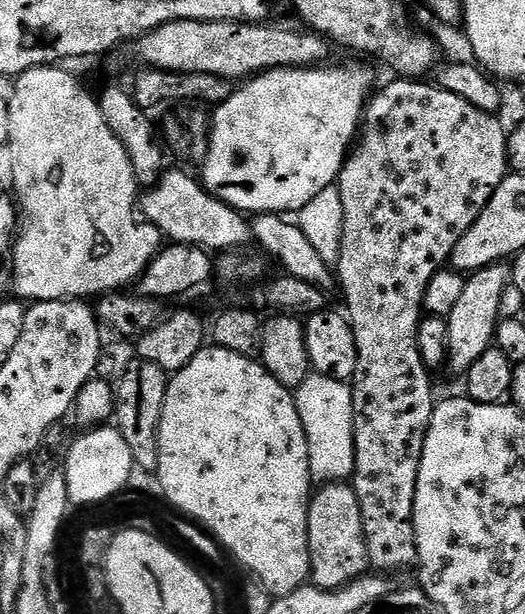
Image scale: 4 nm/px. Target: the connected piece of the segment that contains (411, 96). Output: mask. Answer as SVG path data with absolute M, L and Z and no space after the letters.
M398 77L398 78L395 78L395 80L396 80L396 81L395 81L395 83L390 83L390 84L388 84L388 85L387 85L387 87L386 87L386 88L384 88L384 89L383 89L383 91L382 91L382 92L380 92L380 91L381 91L381 90L379 90L379 91L378 91L378 92L377 92L377 94L375 94L375 95L374 95L374 96L373 96L373 98L371 98L371 99L370 99L370 100L369 100L369 102L367 102L367 104L366 104L366 110L365 110L365 112L364 112L364 122L363 122L363 123L362 123L362 124L361 124L361 127L360 127L360 134L359 134L359 135L358 135L358 136L357 136L357 139L356 139L356 142L355 142L355 143L354 143L354 144L353 144L353 147L352 147L352 150L351 150L351 152L350 152L350 154L349 154L349 155L347 155L347 157L346 157L346 163L345 163L345 165L344 165L344 166L343 166L343 167L342 167L342 172L340 172L340 173L339 173L339 174L338 174L338 181L337 181L337 184L336 184L336 186L337 186L337 189L338 189L338 192L339 192L339 193L340 193L340 201L344 201L344 237L343 237L343 238L342 238L342 244L341 244L341 245L340 245L340 257L339 257L339 258L338 258L338 261L337 261L337 264L336 264L336 279L337 279L337 282L338 282L338 283L339 283L339 284L340 284L340 291L341 291L341 287L342 287L342 295L343 295L343 297L344 297L344 298L346 298L346 307L345 307L345 306L344 306L344 311L345 311L345 314L346 314L346 315L347 315L347 316L348 316L348 318L349 318L349 320L350 320L350 328L351 328L351 329L352 329L352 333L353 333L353 334L354 334L354 336L355 336L355 337L356 337L356 373L355 373L355 374L354 374L354 378L353 378L353 380L352 380L352 382L351 382L351 383L350 383L350 392L351 392L351 393L352 393L352 405L353 405L353 406L354 406L354 474L353 474L353 476L352 476L352 486L353 486L353 488L354 488L354 492L355 492L355 493L356 493L356 497L357 497L357 498L358 498L358 500L359 500L359 501L360 501L360 517L361 517L361 518L362 518L362 520L363 520L363 521L364 521L364 533L365 533L365 534L366 534L366 548L367 548L367 549L368 549L368 553L369 553L369 554L370 554L370 567L371 567L371 568L373 568L373 570L374 570L374 571L375 571L375 572L378 572L378 573L390 573L390 572L386 572L386 571L406 571L406 570L408 570L408 569L409 569L409 567L410 567L410 570L411 570L411 568L413 568L413 567L414 567L414 566L415 566L415 564L417 564L417 562L418 562L418 550L417 550L417 549L416 549L416 529L415 529L415 528L414 528L414 502L415 502L415 501L416 501L416 481L417 481L417 480L418 480L418 474L419 474L419 473L420 473L420 457L421 457L421 456L422 456L422 454L423 454L423 453L424 453L424 441L425 441L425 440L426 440L426 434L427 434L427 433L428 433L428 429L429 429L429 428L430 428L430 422L431 422L431 421L432 421L432 417L433 417L433 416L434 416L434 409L435 409L435 406L436 406L436 398L435 398L435 399L434 399L434 391L433 391L433 389L432 389L432 388L430 388L430 375L431 375L431 372L430 372L430 371L429 371L429 370L428 370L428 369L427 369L427 367L426 367L426 366L425 366L425 365L424 365L424 361L423 361L423 360L422 360L422 358L421 358L421 357L420 357L420 345L419 345L419 344L418 344L418 325L419 325L419 323L421 323L421 322L422 322L422 320L423 320L423 318L424 318L424 293L425 293L425 292L426 292L426 290L427 290L427 289L428 289L428 281L432 281L432 277L433 277L433 276L434 276L434 274L436 274L436 273L437 273L437 272L438 272L438 271L440 271L440 270L443 270L443 268L445 268L445 267L446 267L446 266L447 266L447 264L449 264L449 261L450 261L450 255L451 255L451 254L452 254L452 252L454 252L454 250L455 250L455 249L456 249L456 245L457 245L457 244L458 244L458 242L459 242L459 241L460 241L460 237L464 237L464 233L468 233L468 229L469 229L469 228L470 228L470 227L471 227L471 225L472 225L472 224L474 224L474 222L475 222L475 221L476 221L476 217L480 217L480 213L481 213L481 212L482 212L482 210L483 210L483 209L484 209L484 205L488 205L488 201L489 201L489 200L490 200L490 198L491 198L491 197L492 197L492 193L496 193L496 189L497 189L497 188L498 188L498 187L499 187L499 185L501 185L501 183L502 183L502 180L503 180L503 179L505 179L505 178L506 178L506 176L507 176L507 174L508 174L508 160L507 160L507 158L506 158L506 141L507 141L507 138L508 138L508 131L507 131L507 128L505 128L505 129L504 129L504 128L502 128L502 123L501 123L501 121L500 121L500 120L498 120L498 119L494 119L494 118L498 118L498 117L495 117L495 116L494 116L494 115L493 115L493 114L491 114L491 112L488 112L488 111L481 111L481 110L480 110L480 109L476 109L476 105L472 105L472 104L471 104L471 103L469 103L469 102L468 102L468 101L464 101L464 97L456 97L456 93L452 93L452 92L451 92L451 91L445 91L445 90L444 90L444 88L442 88L442 87L439 87L439 86L437 86L437 85L435 85L435 84L434 84L434 83L433 83L433 82L430 82L430 81L415 81L415 80L412 80L412 79L408 79L408 78L405 78L405 77Z

